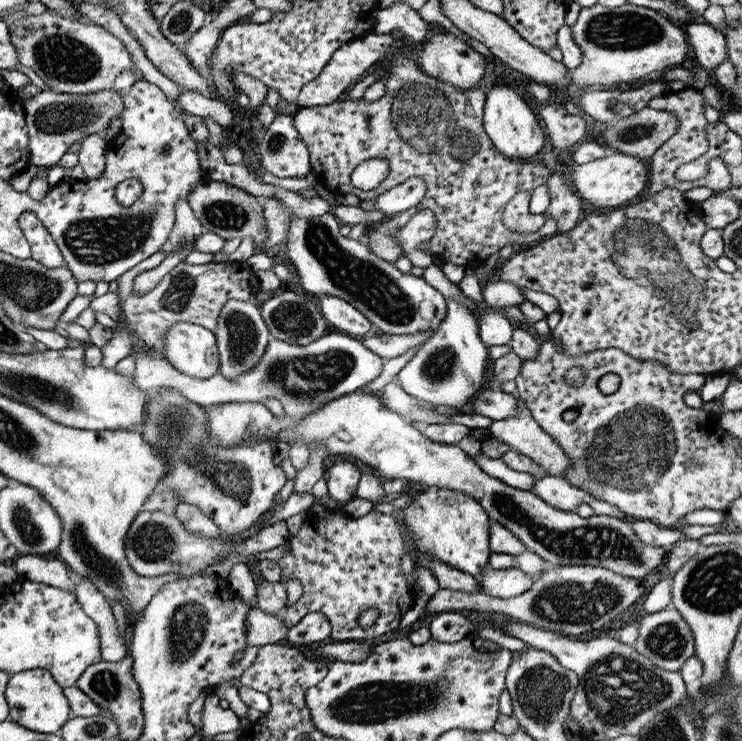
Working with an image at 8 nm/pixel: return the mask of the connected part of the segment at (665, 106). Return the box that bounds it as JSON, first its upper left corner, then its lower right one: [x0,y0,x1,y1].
[636,88,708,201]

